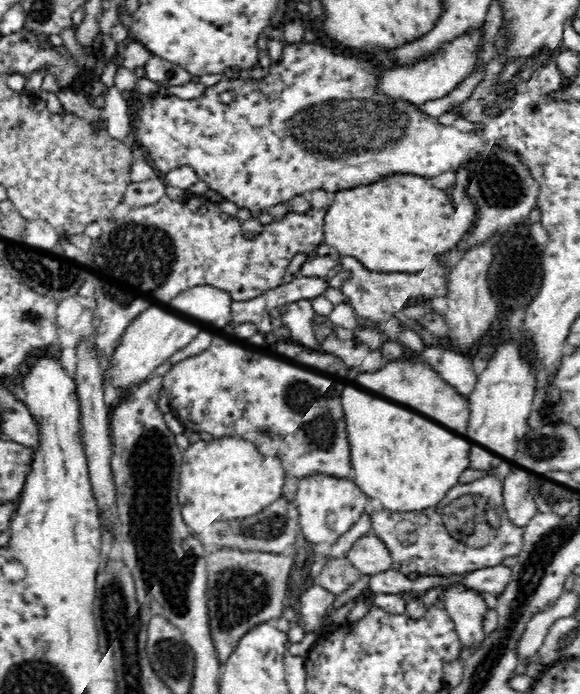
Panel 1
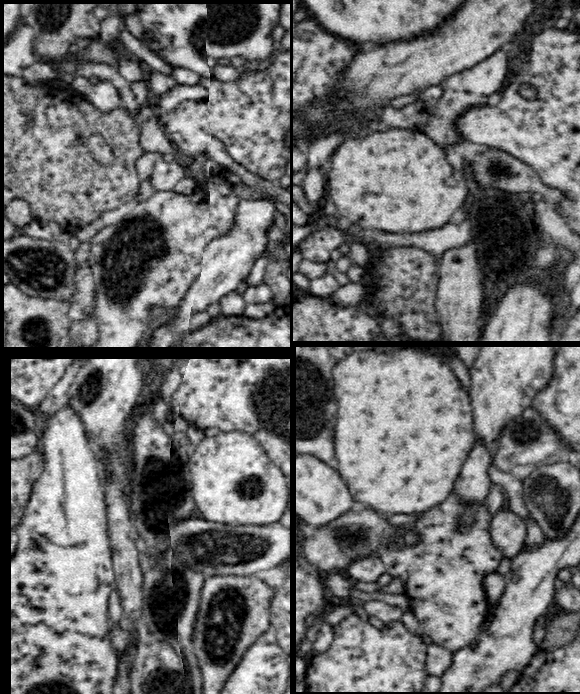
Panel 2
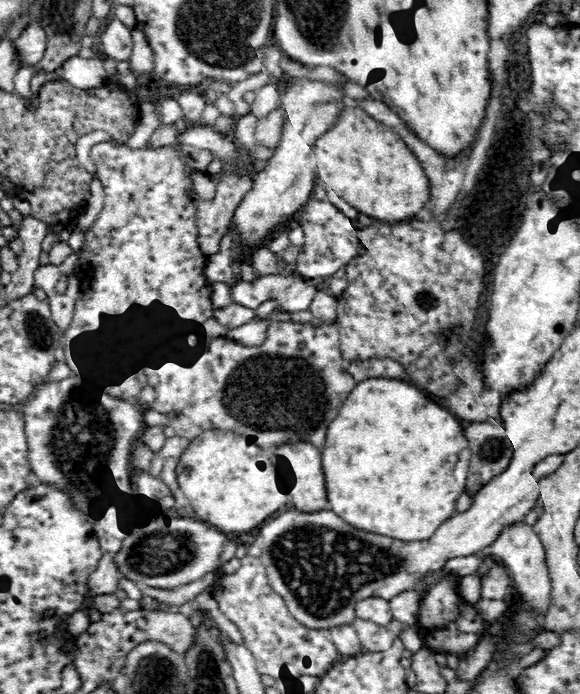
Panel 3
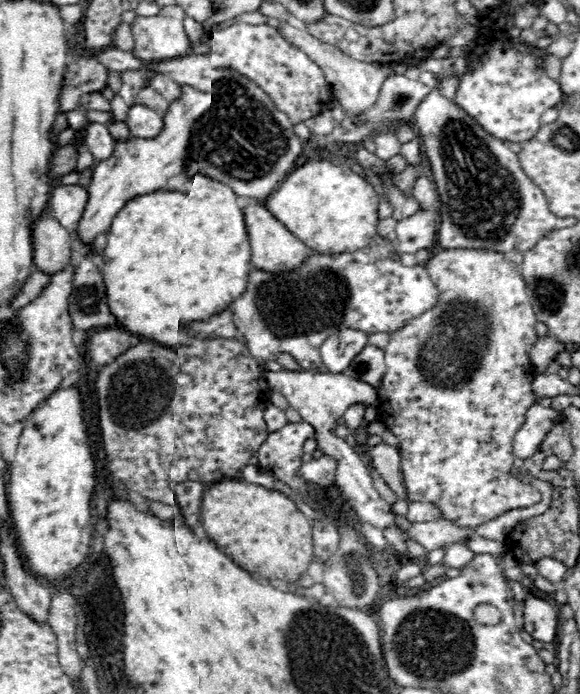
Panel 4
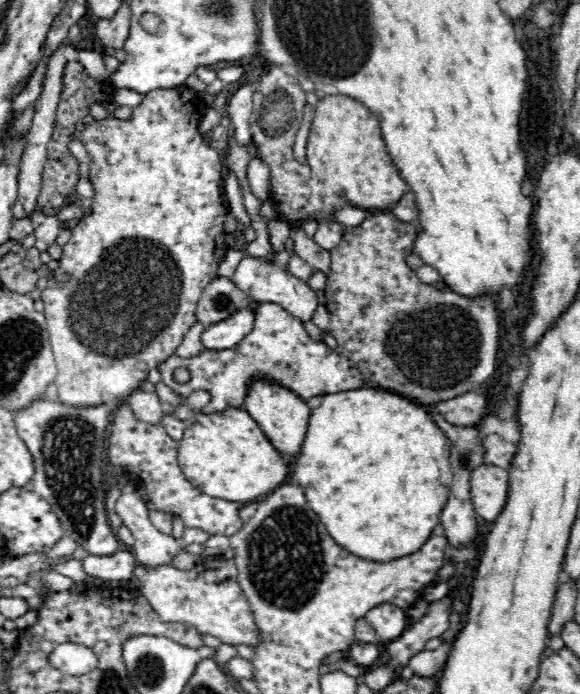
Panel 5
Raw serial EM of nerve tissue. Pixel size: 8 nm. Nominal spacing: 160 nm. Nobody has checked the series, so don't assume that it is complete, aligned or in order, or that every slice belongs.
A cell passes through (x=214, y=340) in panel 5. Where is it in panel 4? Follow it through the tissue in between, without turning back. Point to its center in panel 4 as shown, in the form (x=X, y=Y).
(x=336, y=352)

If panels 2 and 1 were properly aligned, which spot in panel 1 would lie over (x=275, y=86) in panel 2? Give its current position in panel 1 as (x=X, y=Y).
(x=264, y=107)

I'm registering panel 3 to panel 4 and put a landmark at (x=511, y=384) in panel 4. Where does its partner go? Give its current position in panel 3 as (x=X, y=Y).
(x=90, y=261)

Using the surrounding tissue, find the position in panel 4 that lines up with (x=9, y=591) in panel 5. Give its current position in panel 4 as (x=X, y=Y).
(x=511, y=35)

